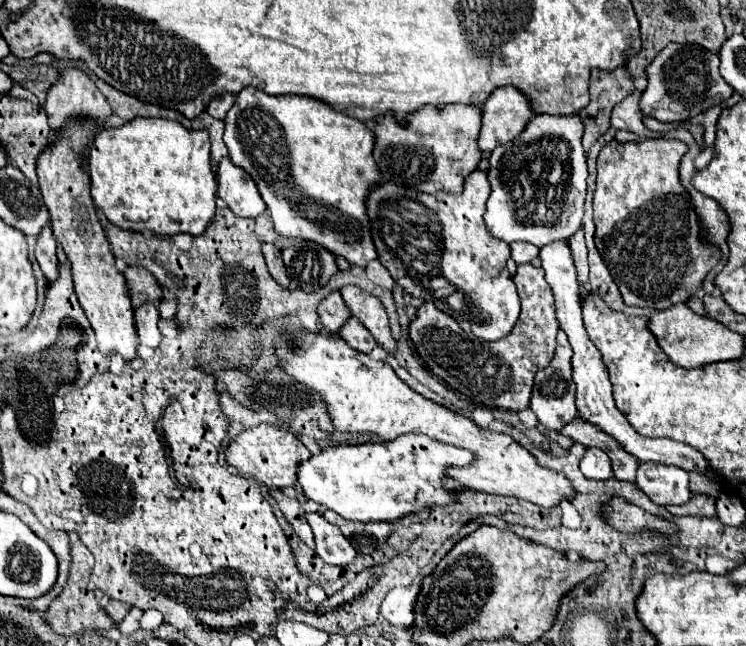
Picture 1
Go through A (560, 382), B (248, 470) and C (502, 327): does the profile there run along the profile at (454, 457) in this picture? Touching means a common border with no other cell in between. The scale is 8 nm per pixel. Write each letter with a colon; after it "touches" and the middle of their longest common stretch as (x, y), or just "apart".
A: apart
B: touches (298, 469)
C: apart

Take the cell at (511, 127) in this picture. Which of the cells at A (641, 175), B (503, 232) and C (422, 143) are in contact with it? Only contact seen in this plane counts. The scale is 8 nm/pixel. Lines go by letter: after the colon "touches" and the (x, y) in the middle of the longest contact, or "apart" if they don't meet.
A: apart
B: touches (517, 136)
C: touches (479, 130)

